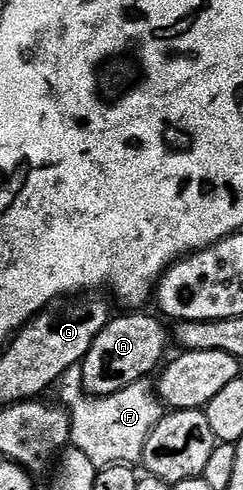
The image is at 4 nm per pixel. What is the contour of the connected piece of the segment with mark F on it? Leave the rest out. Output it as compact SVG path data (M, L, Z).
M76 365L60 376L57 389L62 390L60 402L70 414L71 447L84 452L97 468L141 463L144 444L148 444L152 428L156 428L164 413L153 381L128 384L128 388L112 392L112 396L92 396L82 389L82 367Z

